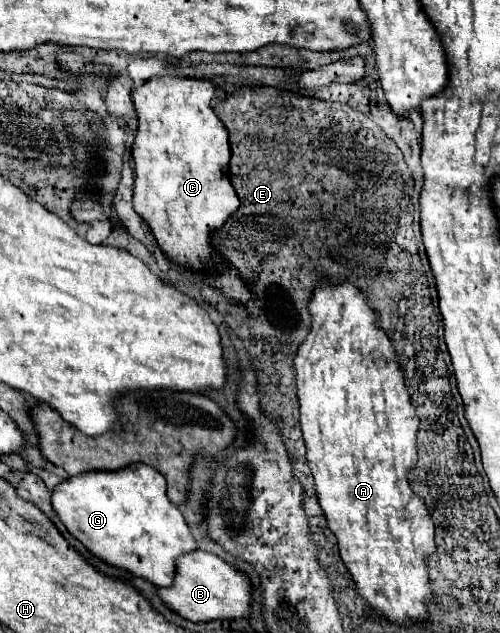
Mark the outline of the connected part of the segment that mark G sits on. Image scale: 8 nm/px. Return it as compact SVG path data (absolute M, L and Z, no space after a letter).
M132 464L124 470L102 470L102 472L88 472L78 474L72 478L66 478L64 482L56 484L52 490L52 508L60 522L66 526L70 536L74 536L78 542L86 546L86 550L106 562L112 568L126 570L134 576L140 576L154 586L172 586L174 578L174 560L190 550L196 550L196 540L190 534L190 528L180 514L178 506L172 504L166 496L166 480L164 476L144 464Z

